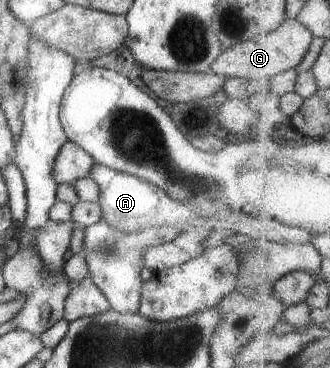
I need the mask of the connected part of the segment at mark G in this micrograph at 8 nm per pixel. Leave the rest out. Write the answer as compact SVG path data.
M288 18L271 34L261 33L247 40L238 42L223 50L207 67L206 73L221 74L223 78L239 77L247 80L270 80L282 72L296 70L305 60L312 47L314 36L312 30L295 18Z

